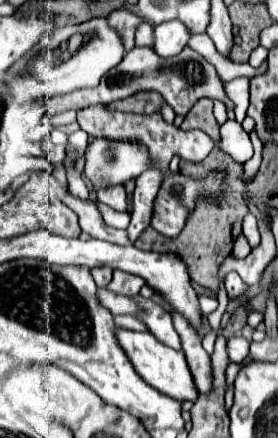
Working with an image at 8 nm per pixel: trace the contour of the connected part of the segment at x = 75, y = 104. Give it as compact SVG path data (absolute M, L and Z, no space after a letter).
M134 47L132 51L128 51L124 55L124 61L120 61L120 65L116 65L116 69L110 69L102 77L98 87L78 89L78 91L66 93L66 95L50 97L50 99L46 99L46 109L48 109L48 115L56 115L62 111L70 111L70 109L80 111L80 109L92 107L92 105L108 105L112 101L132 97L140 91L160 93L166 99L166 103L176 111L176 115L186 115L192 109L192 105L202 97L220 99L224 105L232 107L232 101L226 97L216 69L202 55L192 51L190 47L186 47L182 53L178 53L174 57L160 57L150 47Z

